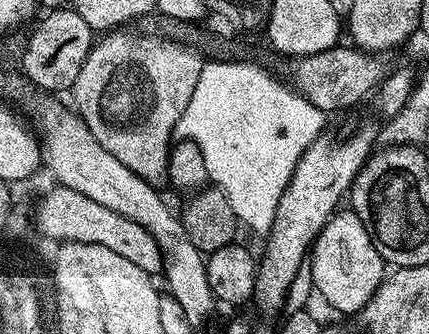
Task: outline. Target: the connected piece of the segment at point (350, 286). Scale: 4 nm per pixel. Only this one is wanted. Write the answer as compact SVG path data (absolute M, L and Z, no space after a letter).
M350 209L336 210L315 238L309 252L311 283L319 295L335 311L354 316L377 293L385 278L385 264L381 253L373 245L361 217Z

